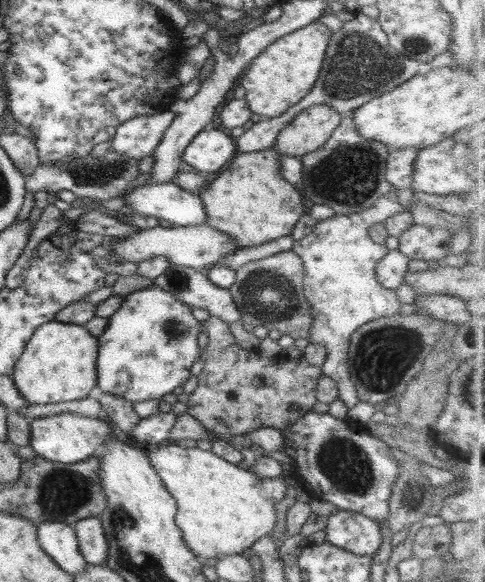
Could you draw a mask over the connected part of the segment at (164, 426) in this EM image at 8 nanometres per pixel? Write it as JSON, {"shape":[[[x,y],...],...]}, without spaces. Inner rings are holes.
{"shape":[[[159,411],[147,418],[141,418],[130,433],[138,442],[150,444],[167,443],[170,441],[169,432],[174,426],[176,417],[177,414],[173,413],[173,411]]]}

